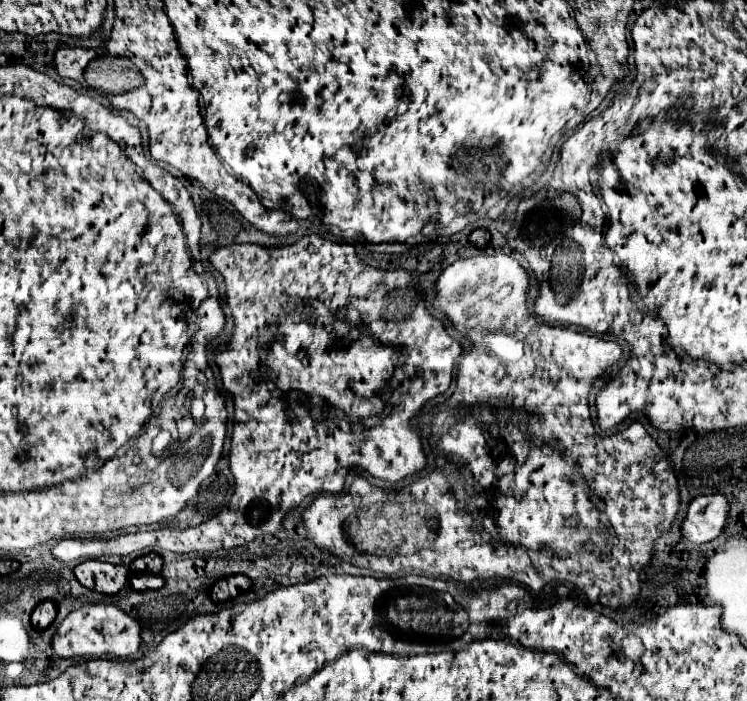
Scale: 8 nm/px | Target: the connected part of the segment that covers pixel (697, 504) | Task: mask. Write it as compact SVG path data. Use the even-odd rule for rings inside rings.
M699 495L689 503L685 521L681 523L681 535L693 545L709 543L721 535L729 517L729 503L723 495ZM705 501L713 511L705 511Z

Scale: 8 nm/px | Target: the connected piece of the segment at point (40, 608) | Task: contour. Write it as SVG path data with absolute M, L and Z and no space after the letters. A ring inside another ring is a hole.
M43 601L43 603L39 603L35 607L35 611L31 615L31 625L35 629L43 631L43 629L47 629L53 623L55 617L57 617L57 605L55 605L55 601Z

